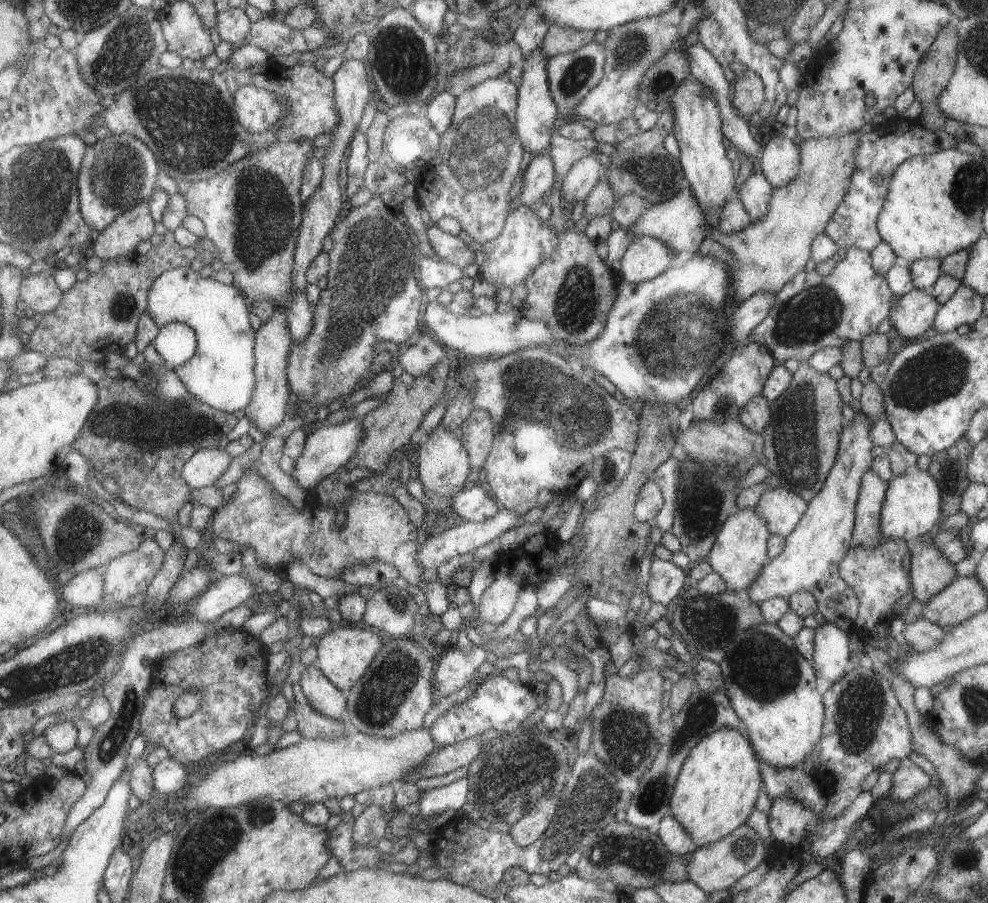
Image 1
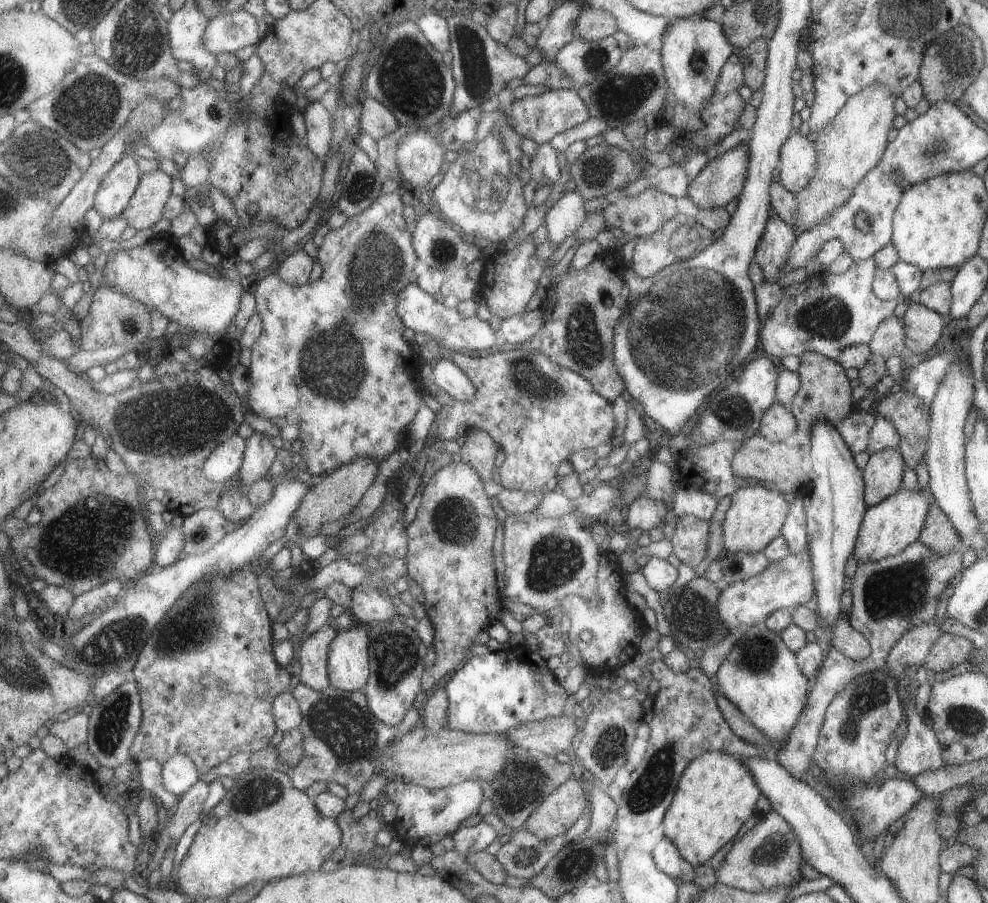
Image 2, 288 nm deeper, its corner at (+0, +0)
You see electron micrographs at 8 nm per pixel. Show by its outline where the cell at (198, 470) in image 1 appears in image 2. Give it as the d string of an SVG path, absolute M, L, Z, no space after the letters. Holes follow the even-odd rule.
M235 434L219 448L215 448L215 452L207 458L203 466L205 478L219 486L227 486L229 480L235 474L239 474L241 468L245 466L245 452L247 452L247 440Z

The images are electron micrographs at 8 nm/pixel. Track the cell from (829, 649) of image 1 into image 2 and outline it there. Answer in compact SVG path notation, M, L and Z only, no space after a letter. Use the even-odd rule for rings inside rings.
M815 424L809 436L809 480L799 490L799 498L805 504L807 526L807 552L811 558L813 588L817 600L817 616L821 626L831 626L839 620L839 596L845 592L843 566L849 554L855 550L859 526L867 512L863 502L863 476L853 464L853 452L841 440L839 432L831 424Z

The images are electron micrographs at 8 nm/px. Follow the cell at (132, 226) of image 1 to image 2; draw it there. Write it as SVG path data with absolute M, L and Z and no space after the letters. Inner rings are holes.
M155 170L151 174L143 174L137 194L129 208L119 216L129 222L129 228L145 230L163 218L163 210L167 200L171 198L173 178L165 170Z

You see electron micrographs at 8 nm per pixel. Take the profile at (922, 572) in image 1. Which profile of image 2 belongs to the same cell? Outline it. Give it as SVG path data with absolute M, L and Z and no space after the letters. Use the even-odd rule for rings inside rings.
M935 502L929 506L929 512L917 542L923 544L935 556L945 556L945 554L963 550L961 534L955 530L949 516Z

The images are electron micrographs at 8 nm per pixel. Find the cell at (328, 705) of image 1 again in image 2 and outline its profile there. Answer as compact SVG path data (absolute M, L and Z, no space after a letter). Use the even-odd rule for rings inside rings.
M327 624L301 644L299 650L301 684L307 684L319 692L327 692L329 688L333 688L329 678L329 650L339 634L341 630L337 630L333 624Z

